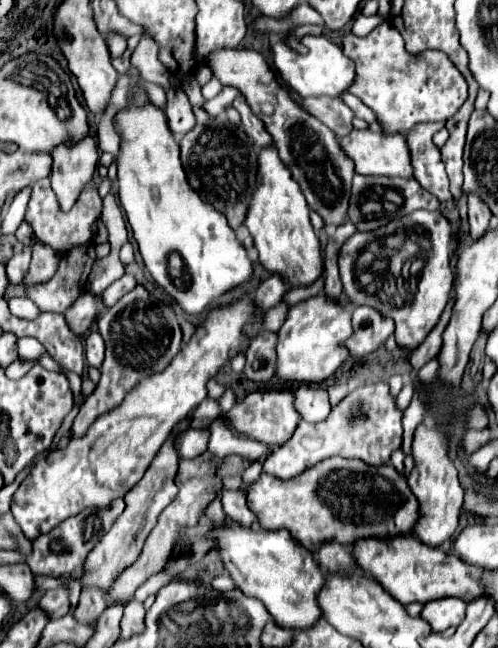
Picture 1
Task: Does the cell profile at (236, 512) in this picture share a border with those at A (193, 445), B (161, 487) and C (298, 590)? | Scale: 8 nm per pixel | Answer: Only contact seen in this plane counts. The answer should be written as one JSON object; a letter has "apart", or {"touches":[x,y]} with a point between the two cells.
{"A":"apart","B":"apart","C":{"touches":[240,522]}}

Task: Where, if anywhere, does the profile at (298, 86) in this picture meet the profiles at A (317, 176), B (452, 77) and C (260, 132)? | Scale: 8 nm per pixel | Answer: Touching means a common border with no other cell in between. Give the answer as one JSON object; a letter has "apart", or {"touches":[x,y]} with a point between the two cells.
{"A":{"touches":[280,81]},"B":{"touches":[352,62]},"C":"apart"}

